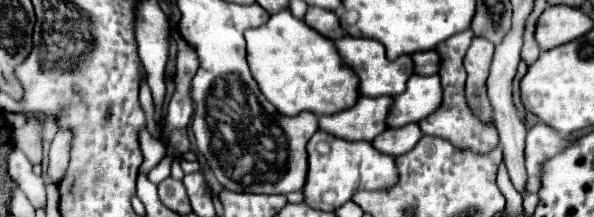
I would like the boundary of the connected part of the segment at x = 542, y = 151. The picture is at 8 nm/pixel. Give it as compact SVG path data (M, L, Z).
M536 122L528 128L526 134L526 172L528 172L528 182L526 182L526 192L537 192L540 188L540 164L548 158L554 156L556 152L562 152L568 140L554 132L552 128L544 126L542 122Z

